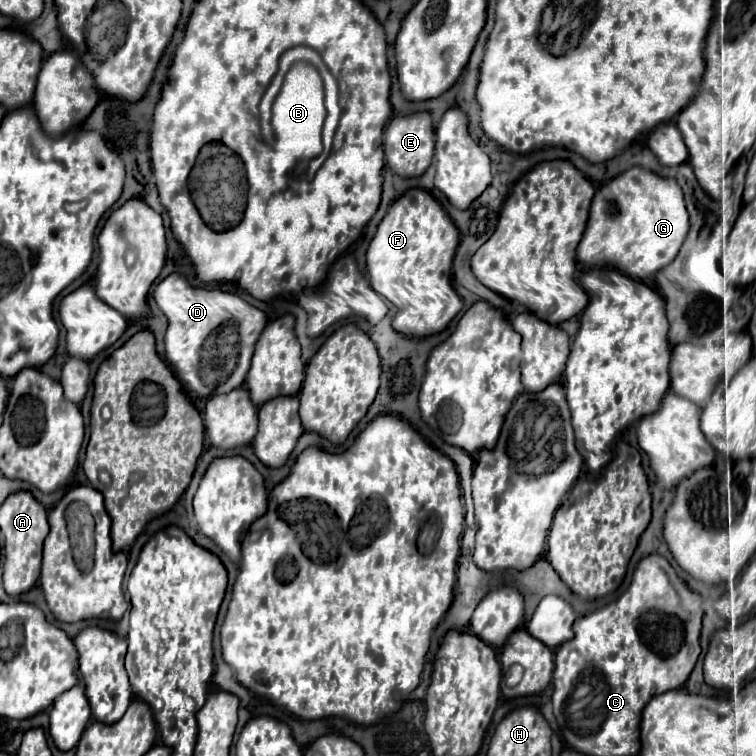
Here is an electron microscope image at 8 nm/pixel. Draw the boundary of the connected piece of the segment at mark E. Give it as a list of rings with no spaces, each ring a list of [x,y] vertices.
[[[428,112],[410,114],[410,116],[394,116],[384,132],[384,158],[386,166],[402,176],[402,178],[418,178],[426,172],[434,156],[434,132],[432,118]]]

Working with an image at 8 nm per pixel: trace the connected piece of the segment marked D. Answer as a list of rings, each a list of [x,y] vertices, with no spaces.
[[[172,274],[166,280],[162,280],[156,286],[156,290],[154,290],[154,300],[156,300],[158,308],[168,318],[166,356],[164,356],[166,358],[166,364],[176,374],[176,378],[182,382],[182,386],[184,386],[186,392],[192,392],[192,394],[196,394],[200,398],[212,396],[210,388],[202,384],[200,374],[198,374],[198,370],[200,370],[200,350],[202,350],[204,340],[212,334],[212,330],[216,330],[218,326],[222,326],[226,322],[232,322],[238,328],[238,334],[240,334],[240,356],[238,356],[236,370],[224,382],[224,392],[230,392],[232,388],[240,388],[244,384],[246,374],[248,374],[248,368],[250,368],[254,344],[256,344],[260,332],[266,326],[266,316],[264,316],[262,310],[250,306],[240,296],[230,294],[230,292],[192,288],[180,274]]]

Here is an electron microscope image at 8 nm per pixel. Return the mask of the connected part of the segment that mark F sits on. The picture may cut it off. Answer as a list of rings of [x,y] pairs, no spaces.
[[[408,190],[380,222],[372,238],[366,264],[372,288],[396,306],[392,328],[402,336],[426,338],[446,330],[462,310],[462,298],[452,288],[452,260],[460,242],[458,228],[442,206],[424,190]]]

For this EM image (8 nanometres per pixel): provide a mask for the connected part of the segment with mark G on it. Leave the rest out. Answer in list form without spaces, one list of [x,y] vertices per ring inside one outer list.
[[[634,166],[596,192],[588,226],[578,246],[578,262],[616,268],[628,278],[642,282],[676,258],[688,230],[688,212],[678,182]]]

